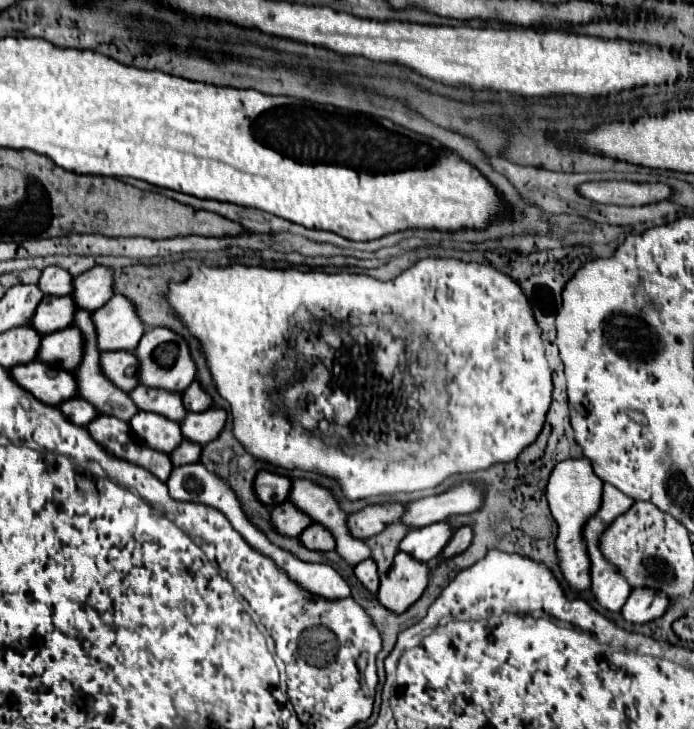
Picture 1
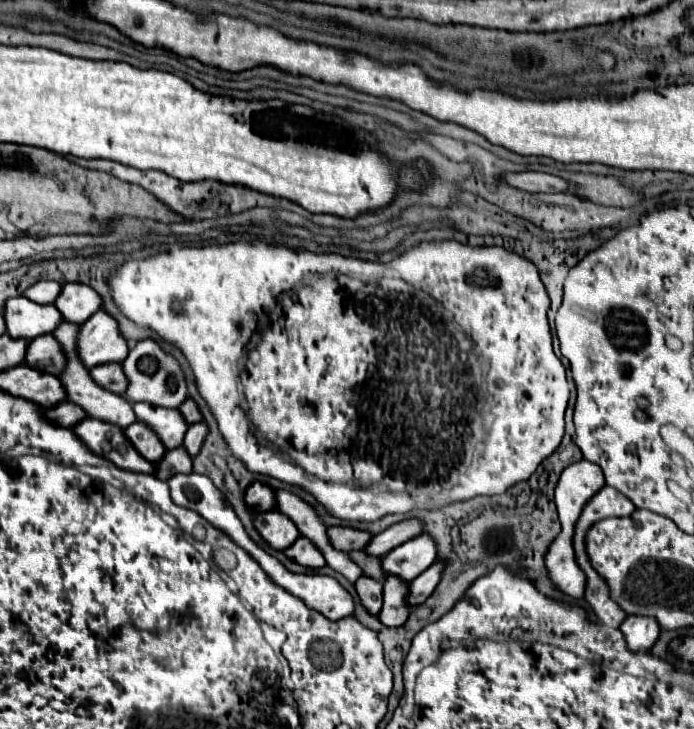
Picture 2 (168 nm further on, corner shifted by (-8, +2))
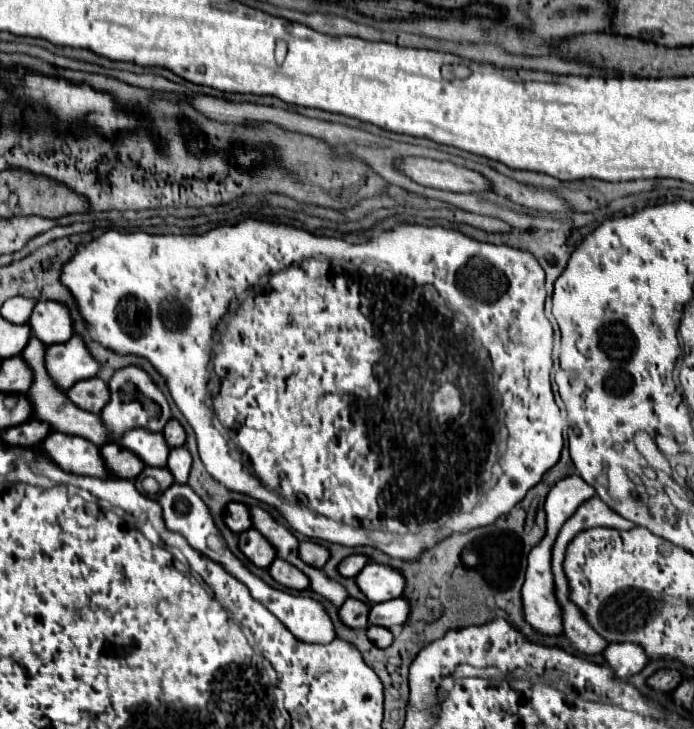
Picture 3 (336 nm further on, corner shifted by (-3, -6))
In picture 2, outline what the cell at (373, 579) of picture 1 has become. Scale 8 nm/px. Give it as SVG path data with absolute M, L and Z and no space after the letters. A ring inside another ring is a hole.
M361 576L355 582L355 590L357 590L359 598L361 598L361 604L367 608L367 612L377 616L379 610L381 610L381 604L383 604L383 584L375 582L373 578Z

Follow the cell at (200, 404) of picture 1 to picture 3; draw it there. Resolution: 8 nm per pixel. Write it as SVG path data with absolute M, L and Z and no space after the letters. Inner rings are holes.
M172 418L172 420L166 424L164 436L166 436L166 442L168 442L170 448L184 446L184 442L186 442L186 432L184 432L182 424L180 424L176 418Z

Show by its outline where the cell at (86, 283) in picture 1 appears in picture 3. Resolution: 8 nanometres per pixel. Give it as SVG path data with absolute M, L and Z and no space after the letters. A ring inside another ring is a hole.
M38 302L28 324L32 328L32 334L48 346L66 342L74 334L70 310L66 306L60 306L60 302Z

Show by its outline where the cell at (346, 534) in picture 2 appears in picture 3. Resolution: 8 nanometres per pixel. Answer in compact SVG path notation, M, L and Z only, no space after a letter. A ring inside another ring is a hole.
M302 542L300 544L300 558L316 568L324 568L324 564L330 560L328 548L316 544L316 542Z

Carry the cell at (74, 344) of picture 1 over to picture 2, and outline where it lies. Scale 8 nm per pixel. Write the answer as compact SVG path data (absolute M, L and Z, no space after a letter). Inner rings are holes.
M47 334L29 342L25 352L25 364L45 374L61 374L65 366L65 356L61 354L57 342L53 342L53 336Z

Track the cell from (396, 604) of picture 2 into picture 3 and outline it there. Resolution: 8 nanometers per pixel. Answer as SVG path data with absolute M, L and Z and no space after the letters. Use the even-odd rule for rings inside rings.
M370 626L368 628L368 638L372 644L376 644L378 648L388 648L392 644L392 632L388 628L380 628L380 626Z

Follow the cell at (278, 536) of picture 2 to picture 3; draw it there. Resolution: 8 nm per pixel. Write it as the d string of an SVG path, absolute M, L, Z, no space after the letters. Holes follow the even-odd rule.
M246 530L238 536L238 546L240 550L260 568L270 566L276 560L276 550L268 546L268 540L258 532L258 530Z

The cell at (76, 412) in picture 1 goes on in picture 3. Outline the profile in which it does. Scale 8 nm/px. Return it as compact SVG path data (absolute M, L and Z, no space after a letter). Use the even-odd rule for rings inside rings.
M32 418L30 422L24 422L24 426L12 426L12 430L4 430L2 438L10 446L36 446L42 444L50 432L52 430L48 430L44 422L36 422Z

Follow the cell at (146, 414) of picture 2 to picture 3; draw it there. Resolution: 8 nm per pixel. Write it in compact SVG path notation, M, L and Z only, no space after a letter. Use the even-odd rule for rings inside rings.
M128 430L128 434L122 436L122 446L138 454L146 466L164 468L170 454L164 434L152 430Z

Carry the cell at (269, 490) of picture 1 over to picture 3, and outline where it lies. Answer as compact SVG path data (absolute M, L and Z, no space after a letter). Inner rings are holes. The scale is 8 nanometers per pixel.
M230 502L224 510L224 522L232 532L244 532L248 530L252 524L252 520L248 518L248 506L242 502Z

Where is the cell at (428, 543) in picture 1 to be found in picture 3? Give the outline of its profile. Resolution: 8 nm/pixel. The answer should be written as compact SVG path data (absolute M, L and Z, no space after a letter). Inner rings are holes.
M370 562L358 576L356 582L360 590L372 604L388 602L404 594L404 578L392 570L392 566Z

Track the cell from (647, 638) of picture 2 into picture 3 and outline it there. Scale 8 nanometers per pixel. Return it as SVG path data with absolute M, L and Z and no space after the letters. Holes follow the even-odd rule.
M632 642L608 644L608 648L604 650L604 658L614 668L614 674L618 678L630 678L648 662L648 654L644 654L644 650L640 650L640 646L634 646Z

